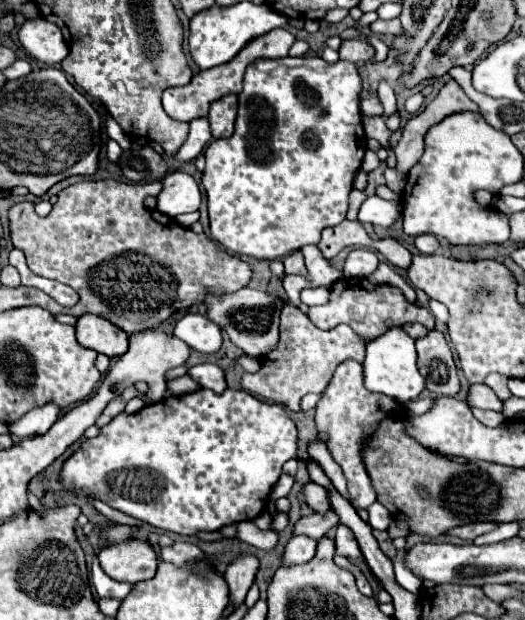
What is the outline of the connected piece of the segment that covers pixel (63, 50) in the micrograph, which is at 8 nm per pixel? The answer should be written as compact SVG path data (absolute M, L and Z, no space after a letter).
M43 19L25 21L19 29L19 41L31 57L47 65L61 63L69 53L59 27Z

